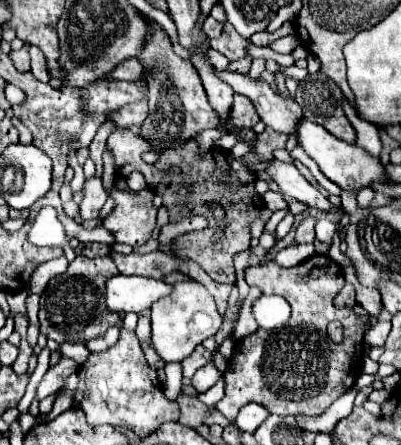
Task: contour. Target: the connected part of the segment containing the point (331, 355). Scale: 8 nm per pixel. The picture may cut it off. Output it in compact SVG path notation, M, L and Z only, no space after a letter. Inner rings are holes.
M314 254L308 260L304 260L298 266L292 268L280 268L274 262L268 262L266 266L252 266L244 270L244 278L248 284L258 284L264 294L278 294L288 300L292 306L292 316L288 324L274 328L274 330L256 330L254 334L238 340L234 344L234 352L228 360L228 368L224 372L224 390L226 396L222 402L216 404L216 408L234 422L240 408L256 402L268 408L270 414L278 416L294 416L294 414L306 414L306 416L318 416L322 414L336 398L340 398L348 388L354 386L356 378L362 372L362 322L354 316L352 310L336 310L334 308L334 296L344 286L344 270L340 264L336 264L326 254ZM332 320L340 320L344 326L344 342L334 344L328 338L326 326Z

